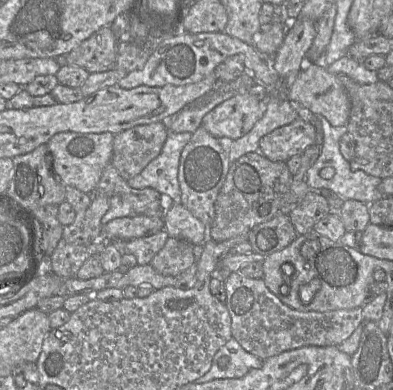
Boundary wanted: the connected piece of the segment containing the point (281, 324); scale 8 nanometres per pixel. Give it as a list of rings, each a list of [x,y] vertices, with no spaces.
[[[231,272],[224,282],[226,289],[225,305],[231,316],[232,337],[247,352],[259,357],[263,361],[282,352],[305,346],[338,346],[348,339],[363,321],[361,307],[340,309],[327,312],[301,312],[282,303],[265,285],[263,279],[248,278],[239,272]]]

